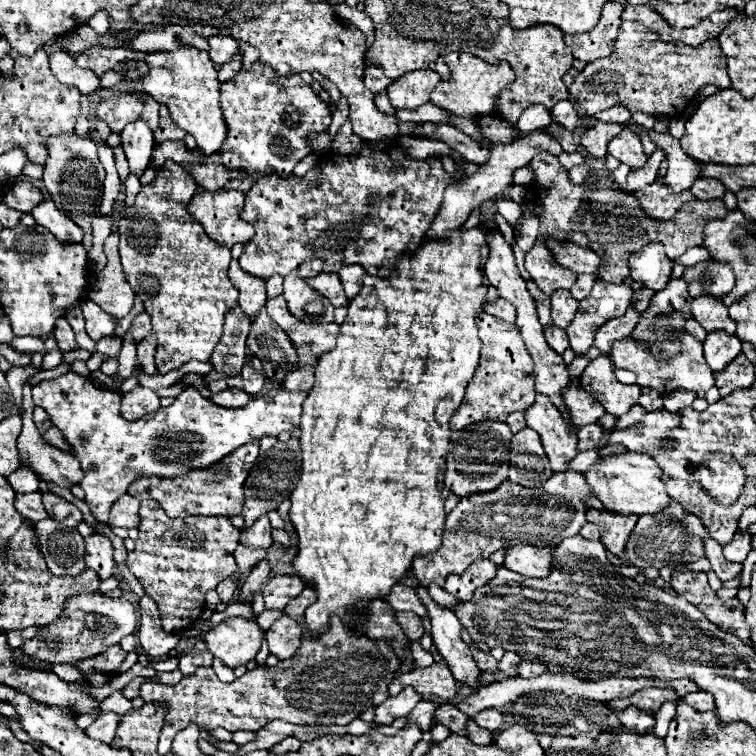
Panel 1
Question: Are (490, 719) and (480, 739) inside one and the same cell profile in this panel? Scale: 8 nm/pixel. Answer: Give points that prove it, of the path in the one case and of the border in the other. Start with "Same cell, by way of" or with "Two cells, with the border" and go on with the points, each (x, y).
Two cells, with the border (473, 719), (481, 728), (485, 728), (485, 730), (488, 730), (489, 732), (495, 734)

